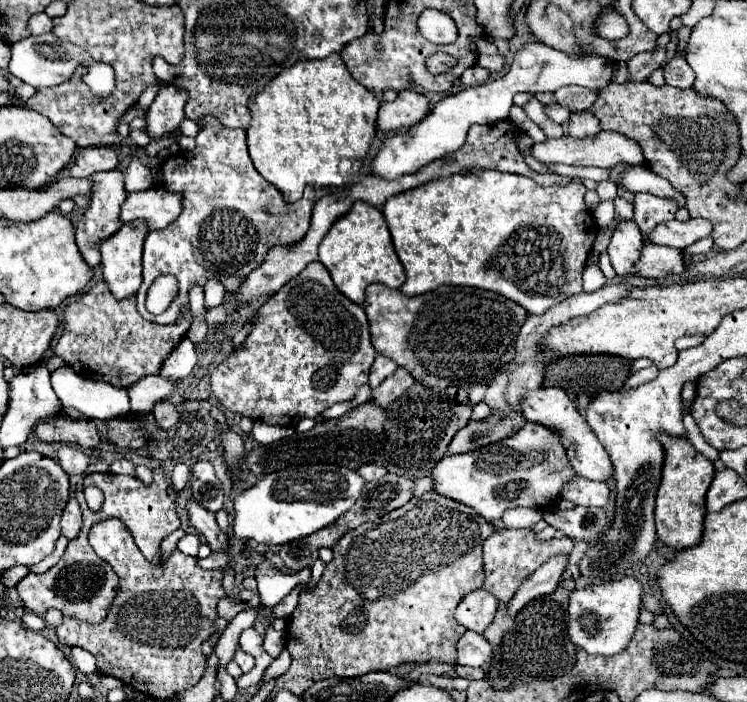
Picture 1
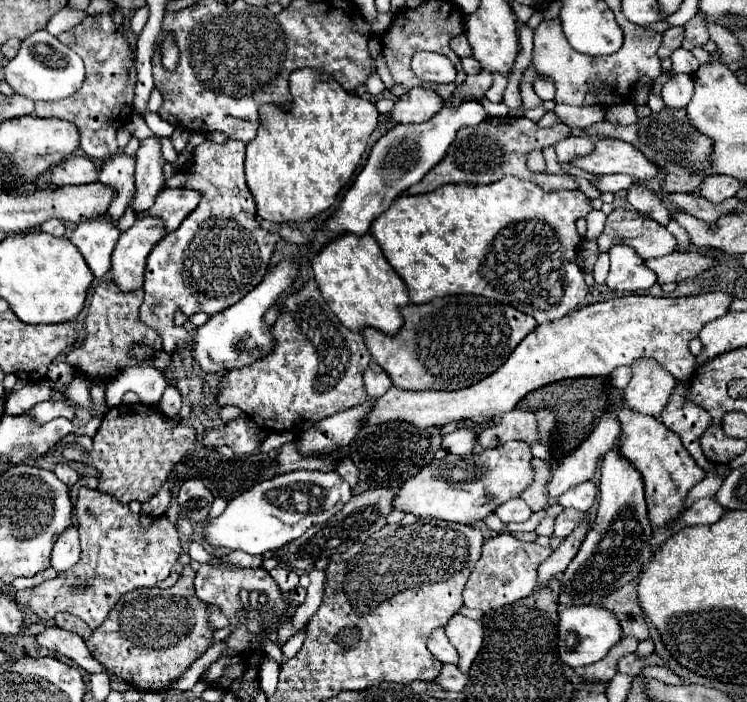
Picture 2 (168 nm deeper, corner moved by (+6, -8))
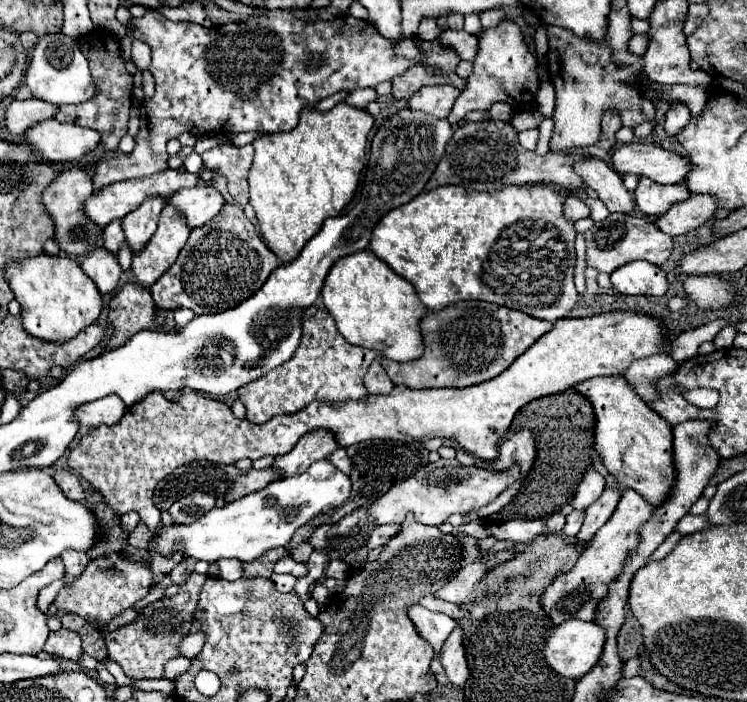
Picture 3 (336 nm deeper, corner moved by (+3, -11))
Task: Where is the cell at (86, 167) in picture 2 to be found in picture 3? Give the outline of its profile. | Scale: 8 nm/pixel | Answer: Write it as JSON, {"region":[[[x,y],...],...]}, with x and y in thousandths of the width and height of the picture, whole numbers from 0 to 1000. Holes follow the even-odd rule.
{"region":[[[95,238],[82,244],[82,249],[55,278],[55,289],[74,318],[71,340],[76,343],[79,355],[92,366],[116,363],[119,358],[124,358],[124,352],[135,349],[138,326],[133,326],[111,301],[111,292],[119,283],[119,278],[124,278],[124,261],[111,238]]]}

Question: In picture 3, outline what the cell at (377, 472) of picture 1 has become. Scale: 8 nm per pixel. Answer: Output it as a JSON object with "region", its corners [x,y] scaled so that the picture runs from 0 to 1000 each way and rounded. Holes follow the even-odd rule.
{"region":[[[454,637],[454,642],[448,642],[448,645],[443,645],[443,651],[440,651],[440,657],[451,665],[451,668],[456,668],[459,674],[470,674],[470,660],[467,660],[467,651],[465,651],[465,642],[459,640],[459,637]]]}

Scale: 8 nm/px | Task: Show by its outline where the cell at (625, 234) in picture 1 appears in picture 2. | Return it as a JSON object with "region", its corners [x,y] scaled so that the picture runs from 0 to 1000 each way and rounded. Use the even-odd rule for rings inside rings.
{"region":[[[825,348],[817,353],[817,387],[811,407],[830,416],[854,416],[878,405],[878,390],[862,379],[862,370],[849,353]]]}

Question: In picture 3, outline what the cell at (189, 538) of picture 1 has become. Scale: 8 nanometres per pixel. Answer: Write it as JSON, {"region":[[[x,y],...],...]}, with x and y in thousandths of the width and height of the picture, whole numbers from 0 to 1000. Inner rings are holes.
{"region":[[[296,796],[290,799],[293,802],[293,813],[296,813],[296,822],[301,828],[315,828],[315,825],[323,825],[325,819],[325,802],[317,796]]]}

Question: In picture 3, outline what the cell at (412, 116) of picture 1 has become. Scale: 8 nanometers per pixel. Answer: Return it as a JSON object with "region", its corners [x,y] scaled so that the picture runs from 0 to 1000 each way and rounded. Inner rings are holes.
{"region":[[[582,121],[582,124],[564,124],[550,141],[548,152],[577,161],[582,167],[598,167],[606,155],[606,147],[617,130],[604,121]]]}

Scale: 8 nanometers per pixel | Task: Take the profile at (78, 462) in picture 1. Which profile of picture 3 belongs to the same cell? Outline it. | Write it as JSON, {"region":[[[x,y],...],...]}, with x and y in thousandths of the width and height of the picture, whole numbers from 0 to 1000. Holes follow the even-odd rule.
{"region":[[[82,668],[82,671],[76,671],[76,674],[71,677],[71,682],[74,682],[74,688],[79,691],[79,697],[84,699],[84,705],[87,705],[90,711],[100,711],[100,714],[108,714],[108,717],[114,714],[111,694],[108,694],[106,682],[103,682],[95,671]]]}

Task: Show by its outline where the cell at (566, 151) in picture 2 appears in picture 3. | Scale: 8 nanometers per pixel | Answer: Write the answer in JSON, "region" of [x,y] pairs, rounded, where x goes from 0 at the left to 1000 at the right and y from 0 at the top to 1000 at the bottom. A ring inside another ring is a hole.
{"region":[[[780,226],[780,229],[775,229],[772,235],[770,235],[770,244],[772,244],[772,249],[778,249],[780,252],[780,261],[783,264],[788,264],[791,269],[797,269],[799,275],[802,275],[802,283],[813,292],[813,298],[818,301],[818,303],[845,303],[847,301],[847,295],[850,295],[850,289],[847,289],[847,281],[845,281],[845,275],[837,269],[837,264],[834,264],[834,255],[810,232],[810,229],[805,229],[805,226]]]}

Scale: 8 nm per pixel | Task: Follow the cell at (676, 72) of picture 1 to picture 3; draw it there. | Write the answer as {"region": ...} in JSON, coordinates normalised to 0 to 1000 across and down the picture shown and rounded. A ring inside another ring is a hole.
{"region":[[[906,147],[904,152],[898,152],[890,164],[890,189],[896,195],[904,195],[909,192],[912,184],[920,181],[925,164],[922,164],[922,152],[917,147]]]}

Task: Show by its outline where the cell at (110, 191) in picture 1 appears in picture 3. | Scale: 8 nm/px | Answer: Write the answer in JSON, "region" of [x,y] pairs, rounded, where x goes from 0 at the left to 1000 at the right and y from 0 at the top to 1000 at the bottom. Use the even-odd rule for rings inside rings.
{"region":[[[133,352],[122,358],[116,366],[108,372],[108,383],[124,397],[130,412],[135,417],[149,417],[162,395],[162,380],[154,363],[149,363],[143,355]]]}

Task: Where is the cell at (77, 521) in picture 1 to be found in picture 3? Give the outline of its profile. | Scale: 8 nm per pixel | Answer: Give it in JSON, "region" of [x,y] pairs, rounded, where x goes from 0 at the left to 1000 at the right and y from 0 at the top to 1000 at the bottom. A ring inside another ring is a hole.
{"region":[[[84,785],[82,788],[82,796],[87,802],[87,830],[84,833],[95,833],[98,825],[103,825],[103,819],[108,819],[108,813],[114,813],[116,802],[122,799],[116,793],[116,788],[108,788],[108,785]]]}

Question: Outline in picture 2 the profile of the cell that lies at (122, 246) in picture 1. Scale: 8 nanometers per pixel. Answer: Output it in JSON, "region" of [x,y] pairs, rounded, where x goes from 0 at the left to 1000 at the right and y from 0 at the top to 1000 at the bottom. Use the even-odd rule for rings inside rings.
{"region":[[[214,311],[182,313],[177,325],[161,333],[150,359],[150,402],[163,413],[185,413],[193,405],[195,365],[206,348],[222,333]]]}

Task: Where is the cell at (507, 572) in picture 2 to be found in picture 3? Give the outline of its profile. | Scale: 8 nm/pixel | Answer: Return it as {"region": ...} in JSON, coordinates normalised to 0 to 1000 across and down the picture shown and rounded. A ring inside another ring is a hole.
{"region":[[[652,793],[649,796],[639,796],[622,808],[617,808],[612,813],[612,819],[590,839],[582,842],[582,850],[593,853],[593,856],[604,856],[604,859],[633,859],[633,842],[639,836],[639,830],[649,822],[652,816]]]}

